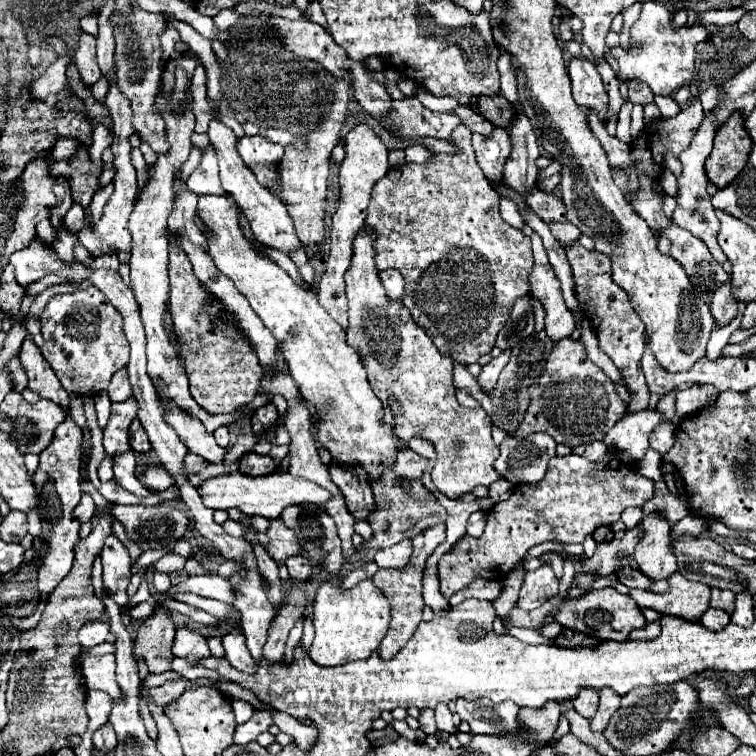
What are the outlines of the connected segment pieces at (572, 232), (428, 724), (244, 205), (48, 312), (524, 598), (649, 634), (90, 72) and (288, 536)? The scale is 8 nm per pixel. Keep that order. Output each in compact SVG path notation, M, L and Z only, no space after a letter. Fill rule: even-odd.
M551 223L551 233L561 241L561 245L565 247L567 243L573 243L573 239L577 239L581 235L581 231L577 227L573 227L571 223Z
M421 709L421 715L419 715L419 723L421 723L421 731L425 731L427 735L439 735L439 739L447 739L449 735L447 733L443 733L443 731L439 731L437 727L435 727L435 719L433 719L433 709Z
M217 119L211 121L209 125L209 139L215 147L215 153L217 153L217 159L219 159L219 169L221 169L221 183L223 183L223 189L237 201L237 205L243 209L243 213L247 215L249 223L251 223L251 229L255 233L255 239L261 241L263 245L269 245L273 249L279 249L283 253L289 253L289 251L295 251L297 247L301 247L297 235L295 235L295 227L293 227L293 221L285 209L283 203L279 203L279 199L275 199L275 195L271 195L267 191L267 187L259 185L255 175L251 173L251 169L243 163L241 155L237 153L237 137L235 133L225 127L223 123L219 123Z
M97 287L55 295L43 311L41 355L51 365L67 393L95 397L107 389L113 373L127 365L129 343L123 335L123 317Z
M549 565L539 567L537 571L527 571L523 587L519 591L517 607L531 611L535 607L541 607L547 599L557 595L559 581L553 575L553 569Z
M653 621L653 623L645 623L645 627L641 627L641 629L635 629L635 631L631 631L631 635L629 635L629 639L655 639L655 635L659 635L661 633L661 625L659 625L659 621Z
M83 31L79 33L79 47L75 53L75 65L77 65L79 75L87 87L91 87L93 83L99 81L101 71L99 71L97 57L95 57L95 37L91 37Z
M273 519L265 533L269 537L267 553L271 555L273 561L285 563L291 555L301 555L299 539L295 537L295 533L281 519Z

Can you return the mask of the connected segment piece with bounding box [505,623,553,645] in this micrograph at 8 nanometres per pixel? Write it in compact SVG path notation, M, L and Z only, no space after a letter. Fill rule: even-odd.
M507 623L505 625L507 627L507 633L509 635L513 635L513 637L517 637L519 641L525 641L525 643L553 643L551 639L545 639L545 637L541 637L539 635L539 631L531 631L531 629L519 629L519 627L515 627L515 625L511 625L511 623Z

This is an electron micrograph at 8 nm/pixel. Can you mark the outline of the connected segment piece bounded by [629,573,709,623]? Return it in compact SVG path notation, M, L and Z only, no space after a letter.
M679 573L669 577L669 589L661 595L641 589L631 589L629 593L639 603L639 607L649 607L663 615L683 617L691 623L699 621L701 615L709 609L709 587L689 581Z

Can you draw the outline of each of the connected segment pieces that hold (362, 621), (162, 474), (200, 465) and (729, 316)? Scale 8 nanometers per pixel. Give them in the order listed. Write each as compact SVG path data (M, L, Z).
M329 579L321 583L313 605L315 641L309 649L309 657L323 667L335 667L359 659L371 657L389 627L389 603L371 579L357 583L353 589L341 589L341 579Z
M147 467L141 479L157 491L165 491L169 485L173 485L173 477L163 467Z
M189 453L187 459L185 459L185 471L187 471L187 475L197 475L205 467L209 467L209 465L211 465L209 461L205 461L205 459L201 459L199 455L193 455L193 453Z
M729 283L715 291L713 301L711 301L711 315L713 315L713 321L719 323L721 327L729 325L737 317L737 305L731 299L731 285Z

